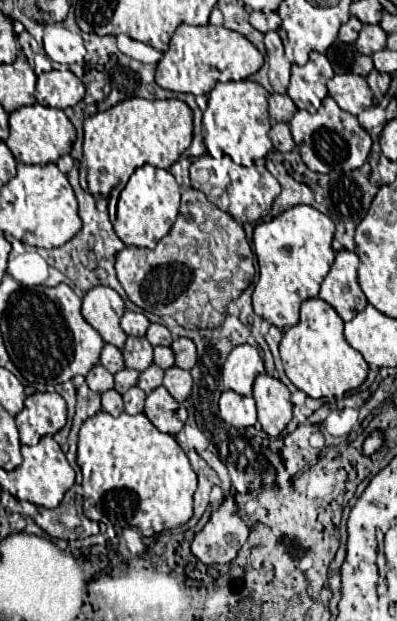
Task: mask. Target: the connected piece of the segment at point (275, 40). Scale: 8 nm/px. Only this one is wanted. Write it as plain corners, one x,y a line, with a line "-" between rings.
268,31
264,37
264,45
266,45
268,65
270,65
270,69
268,69
270,85
276,93
286,93
288,79
290,79
290,61
284,55
284,47
282,47
278,33

